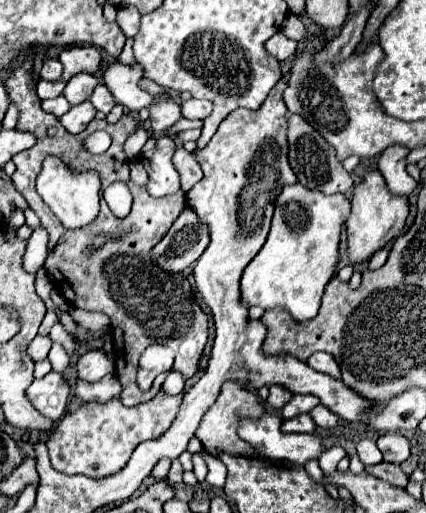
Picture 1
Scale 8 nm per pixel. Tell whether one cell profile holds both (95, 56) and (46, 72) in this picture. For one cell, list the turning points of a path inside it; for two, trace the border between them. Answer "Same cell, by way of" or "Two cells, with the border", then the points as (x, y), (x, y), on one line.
Two cells, with the border (59, 58), (59, 61), (61, 61), (64, 67), (62, 79)

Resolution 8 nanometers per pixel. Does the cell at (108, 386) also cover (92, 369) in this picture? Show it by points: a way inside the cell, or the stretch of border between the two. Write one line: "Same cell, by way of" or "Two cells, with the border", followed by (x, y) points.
Two cells, with the border (77, 376), (79, 376), (82, 380), (95, 382), (101, 380), (103, 377), (105, 377), (105, 375), (114, 372)

